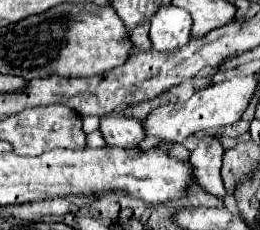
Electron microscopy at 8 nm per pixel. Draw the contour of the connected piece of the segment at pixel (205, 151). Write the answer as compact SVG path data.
M202 134L198 138L198 146L190 150L190 162L202 172L202 188L210 194L224 198L224 186L220 178L220 166L222 166L224 146L216 134Z

